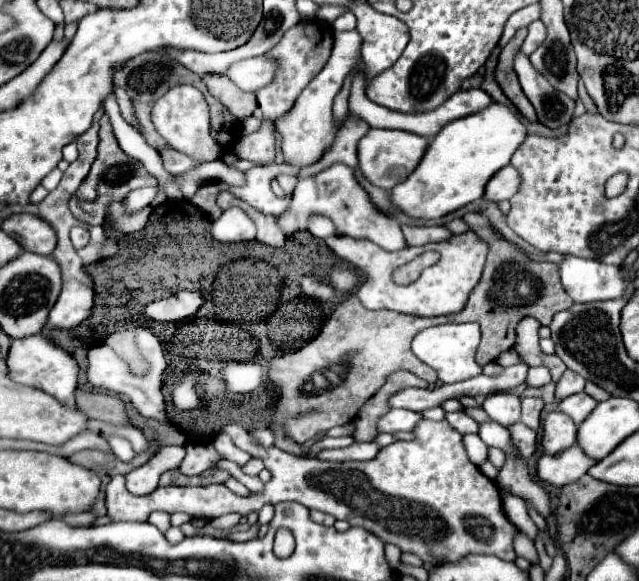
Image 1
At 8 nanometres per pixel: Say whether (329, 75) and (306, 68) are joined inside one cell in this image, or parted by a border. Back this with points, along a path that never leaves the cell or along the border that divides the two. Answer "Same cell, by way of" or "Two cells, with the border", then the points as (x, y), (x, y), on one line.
Two cells, with the border (275, 122), (292, 109), (296, 98), (302, 93), (302, 90), (306, 88), (326, 65), (333, 48), (333, 31)

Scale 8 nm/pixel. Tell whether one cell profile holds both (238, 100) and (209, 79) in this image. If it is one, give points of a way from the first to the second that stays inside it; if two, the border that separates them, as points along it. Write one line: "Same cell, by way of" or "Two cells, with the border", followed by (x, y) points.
Same cell, by way of (224, 88)

